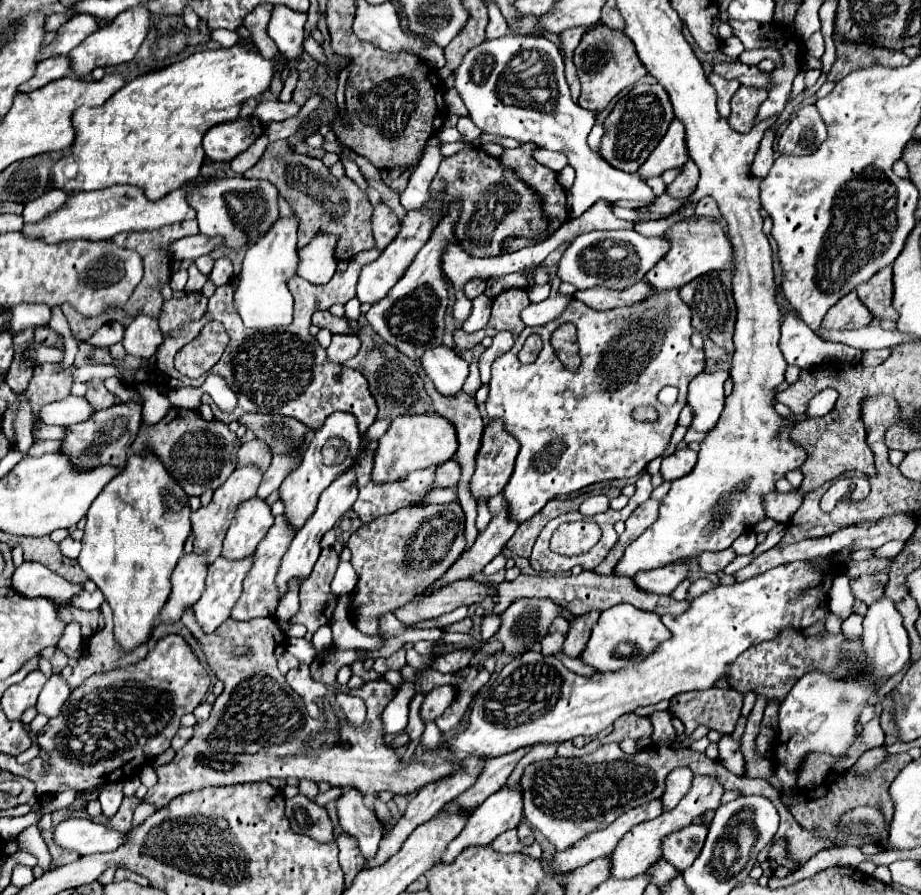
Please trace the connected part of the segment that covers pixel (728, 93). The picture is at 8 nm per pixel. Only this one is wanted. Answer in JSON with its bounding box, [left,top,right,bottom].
[708,74,740,118]

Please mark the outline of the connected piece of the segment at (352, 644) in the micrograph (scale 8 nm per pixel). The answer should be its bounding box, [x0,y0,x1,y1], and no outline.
[332,594,386,651]

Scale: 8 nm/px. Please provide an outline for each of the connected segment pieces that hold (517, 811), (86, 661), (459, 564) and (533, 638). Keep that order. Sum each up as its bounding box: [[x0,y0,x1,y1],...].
[[442,783,524,863],[60,603,148,689],[440,493,518,585],[488,599,564,657]]

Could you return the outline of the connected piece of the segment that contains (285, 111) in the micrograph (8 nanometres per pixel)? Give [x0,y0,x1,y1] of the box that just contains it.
[254,101,300,123]

